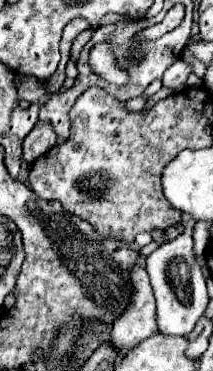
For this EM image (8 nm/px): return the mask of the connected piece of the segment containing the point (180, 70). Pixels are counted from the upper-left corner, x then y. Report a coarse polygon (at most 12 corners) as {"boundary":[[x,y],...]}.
{"boundary":[[184,58],[164,72],[164,86],[180,90],[192,72]]}

